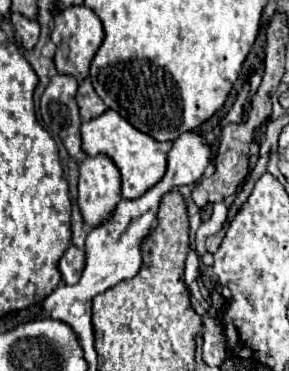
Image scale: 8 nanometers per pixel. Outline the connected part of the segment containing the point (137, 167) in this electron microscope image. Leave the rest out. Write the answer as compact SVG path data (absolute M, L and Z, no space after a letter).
M106 110L102 116L82 122L80 134L82 134L82 150L88 156L104 154L118 166L122 176L122 196L126 200L134 200L146 194L156 182L160 182L160 178L166 172L166 154L172 142L150 140L150 136L138 132L132 124L126 124L126 120L122 120L122 116L118 116L116 112Z

